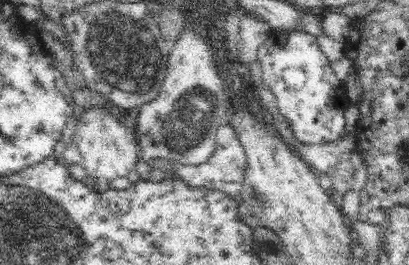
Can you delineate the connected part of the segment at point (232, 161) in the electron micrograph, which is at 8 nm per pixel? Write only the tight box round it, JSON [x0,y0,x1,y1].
[171,124,247,197]

